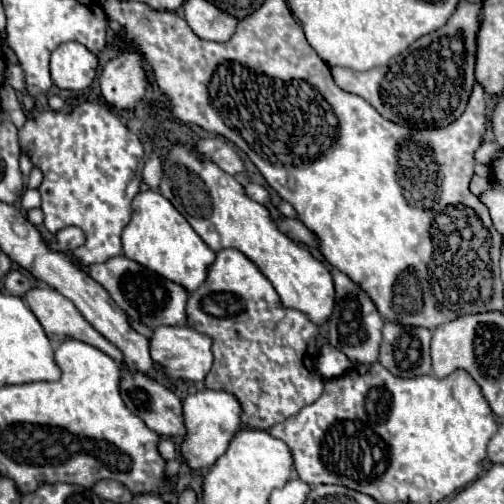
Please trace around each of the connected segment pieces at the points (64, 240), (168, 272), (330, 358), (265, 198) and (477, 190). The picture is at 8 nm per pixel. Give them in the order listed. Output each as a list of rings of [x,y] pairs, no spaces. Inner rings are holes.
[[[69,226],[69,228],[63,228],[63,230],[59,230],[55,234],[51,248],[53,250],[61,250],[61,252],[73,252],[75,248],[79,248],[83,244],[85,244],[83,230],[75,228],[75,226]]]
[[[143,190],[135,196],[133,218],[123,230],[123,254],[163,278],[179,282],[187,292],[197,290],[207,280],[207,270],[215,262],[215,252],[199,238],[177,208],[155,190]]]
[[[325,344],[321,348],[319,360],[317,360],[317,370],[323,378],[343,376],[347,370],[351,370],[351,366],[353,366],[353,362],[341,350],[337,350],[335,346]]]
[[[247,184],[245,190],[247,190],[247,196],[251,196],[259,204],[269,204],[269,200],[271,200],[269,192],[261,184]]]
[[[473,176],[473,180],[471,180],[471,192],[473,192],[475,196],[481,196],[481,194],[485,194],[485,192],[491,190],[491,188],[493,188],[493,182],[491,182],[491,180],[481,178],[481,176]]]

